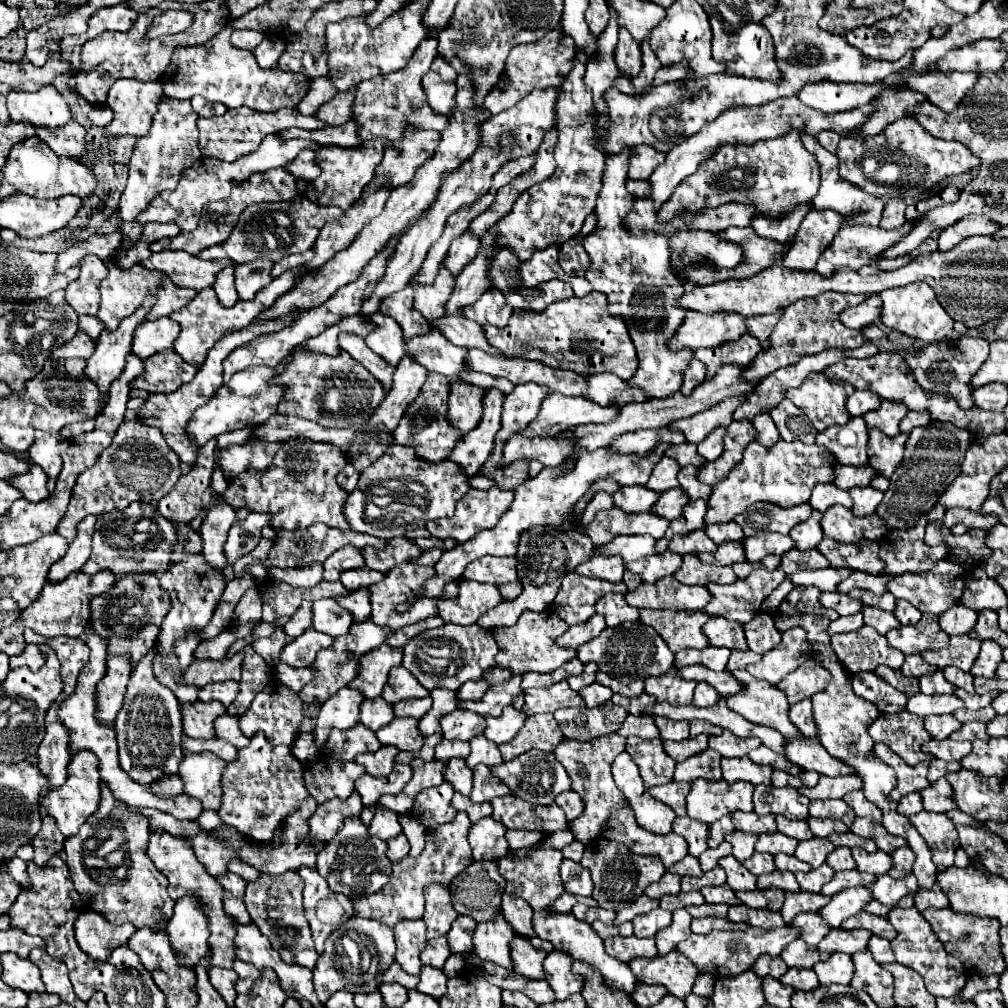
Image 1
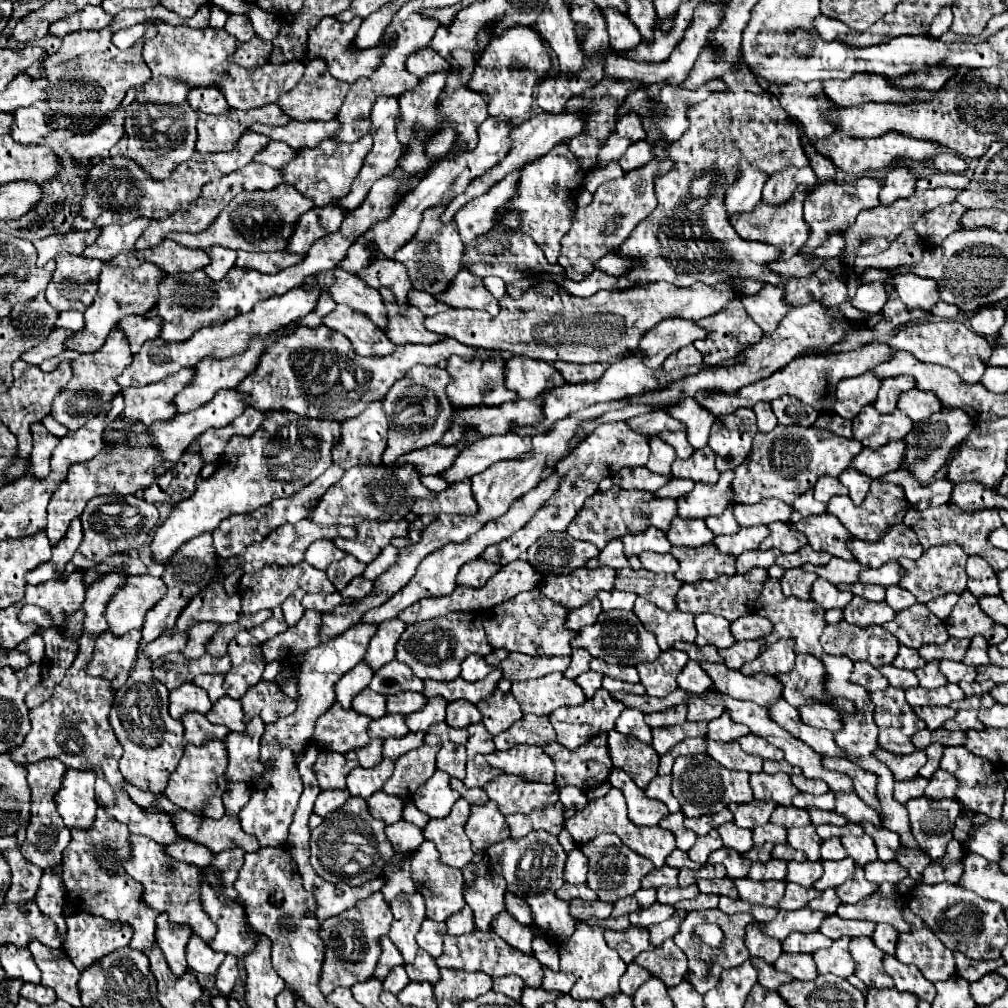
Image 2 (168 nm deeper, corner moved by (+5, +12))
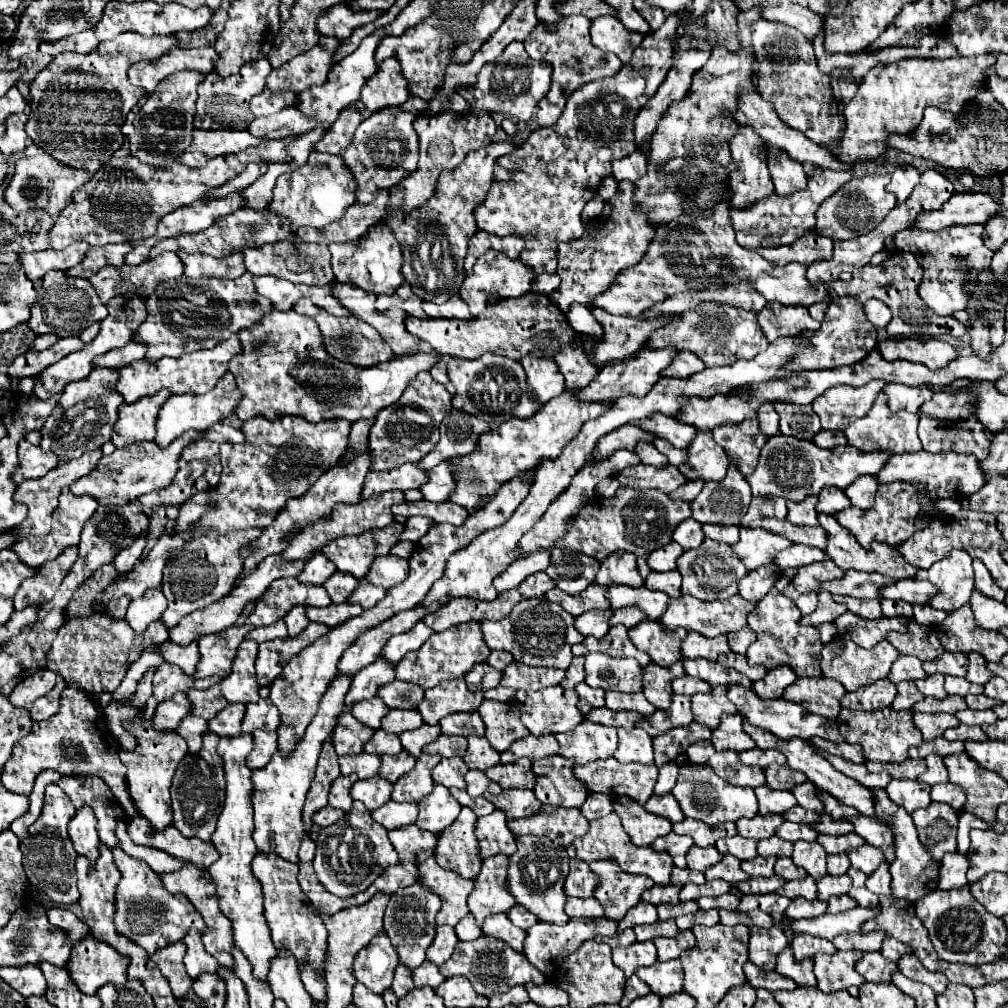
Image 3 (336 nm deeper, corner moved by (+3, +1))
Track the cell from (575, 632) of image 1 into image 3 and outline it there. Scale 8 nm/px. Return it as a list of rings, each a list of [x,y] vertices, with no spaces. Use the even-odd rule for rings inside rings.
[[[588,610],[576,618],[576,630],[584,636],[604,636],[608,632],[608,618],[612,616],[612,610]]]

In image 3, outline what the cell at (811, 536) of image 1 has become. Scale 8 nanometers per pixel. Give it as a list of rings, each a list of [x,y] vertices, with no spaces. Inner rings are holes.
[[[816,496],[806,498],[804,502],[788,502],[786,520],[796,526],[820,526],[816,512]]]

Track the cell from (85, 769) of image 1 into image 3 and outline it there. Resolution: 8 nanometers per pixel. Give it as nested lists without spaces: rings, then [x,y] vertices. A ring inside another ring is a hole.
[[[86,804],[76,810],[74,818],[68,824],[68,836],[74,844],[74,850],[82,856],[88,856],[90,862],[98,858],[98,832],[96,832],[96,816],[92,814],[92,808]]]

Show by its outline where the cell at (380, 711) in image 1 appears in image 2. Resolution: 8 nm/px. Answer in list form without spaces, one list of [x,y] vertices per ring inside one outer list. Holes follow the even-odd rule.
[[[364,689],[360,691],[354,701],[352,701],[352,709],[358,713],[368,715],[370,719],[378,719],[382,715],[386,715],[386,695],[374,693],[372,689]]]

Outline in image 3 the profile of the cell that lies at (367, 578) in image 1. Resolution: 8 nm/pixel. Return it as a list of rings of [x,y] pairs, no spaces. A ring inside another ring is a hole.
[[[336,572],[332,574],[332,578],[328,578],[328,582],[324,582],[326,592],[332,598],[332,604],[342,604],[348,600],[348,596],[356,590],[358,586],[358,578],[354,578],[348,572]]]

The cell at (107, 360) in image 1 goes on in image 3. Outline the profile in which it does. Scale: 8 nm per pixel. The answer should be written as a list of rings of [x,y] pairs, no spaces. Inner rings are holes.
[[[94,368],[84,380],[70,382],[42,428],[42,450],[52,450],[60,460],[72,460],[84,454],[84,450],[94,450],[108,442],[118,422],[118,408],[124,402],[120,394],[114,392],[116,380],[116,368]]]

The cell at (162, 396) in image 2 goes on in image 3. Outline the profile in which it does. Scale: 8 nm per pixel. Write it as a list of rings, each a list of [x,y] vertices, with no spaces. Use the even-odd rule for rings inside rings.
[[[160,390],[154,396],[140,398],[140,402],[122,404],[118,412],[118,422],[112,432],[114,446],[120,448],[140,440],[154,440],[158,410],[170,396],[170,390]]]

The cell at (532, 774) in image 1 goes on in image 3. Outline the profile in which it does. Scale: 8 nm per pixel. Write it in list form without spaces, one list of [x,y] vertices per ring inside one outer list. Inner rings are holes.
[[[520,758],[510,764],[498,764],[486,770],[488,778],[498,782],[502,788],[534,788],[536,774],[532,770],[532,760]]]

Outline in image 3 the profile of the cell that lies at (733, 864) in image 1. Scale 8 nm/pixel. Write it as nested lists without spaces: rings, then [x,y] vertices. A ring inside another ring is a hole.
[[[724,856],[716,866],[710,866],[706,870],[706,880],[716,880],[722,878],[730,884],[738,884],[742,880],[748,880],[750,876],[744,874],[744,870],[740,868],[740,860],[732,858],[732,856]]]

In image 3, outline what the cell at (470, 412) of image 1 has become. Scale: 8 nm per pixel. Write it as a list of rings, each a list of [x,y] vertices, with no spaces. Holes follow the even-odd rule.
[[[486,352],[482,358],[476,360],[462,360],[462,358],[448,358],[448,376],[456,388],[456,396],[452,398],[452,406],[472,416],[488,422],[488,424],[502,424],[504,420],[518,416],[528,418],[540,406],[524,394],[524,370],[520,370],[520,362],[510,360],[506,356]]]

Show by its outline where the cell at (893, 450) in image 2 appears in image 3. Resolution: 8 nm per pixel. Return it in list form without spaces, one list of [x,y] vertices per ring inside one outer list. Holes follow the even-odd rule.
[[[924,450],[914,454],[894,454],[880,474],[876,476],[878,484],[890,484],[890,482],[906,482],[914,484],[922,494],[928,498],[966,498],[968,494],[974,494],[980,490],[984,482],[984,474],[980,474],[978,460],[966,454],[952,454],[952,452],[940,452],[940,454],[928,454]]]

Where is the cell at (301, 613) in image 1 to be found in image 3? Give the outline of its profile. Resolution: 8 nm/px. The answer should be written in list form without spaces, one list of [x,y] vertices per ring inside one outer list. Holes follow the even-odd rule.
[[[294,606],[286,616],[284,616],[284,622],[288,626],[288,636],[298,636],[306,626],[308,626],[308,618],[306,618],[306,612],[304,612],[304,606]]]

